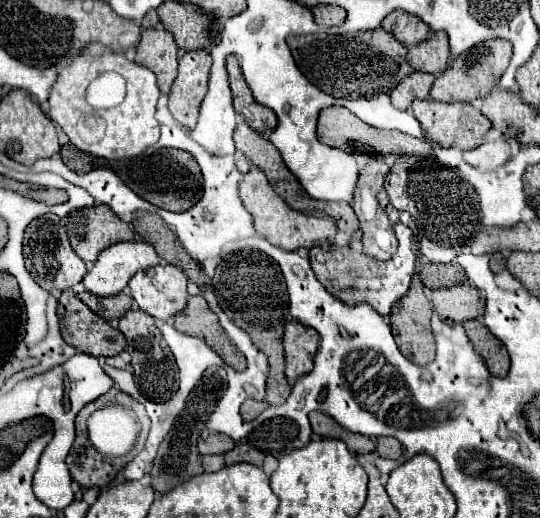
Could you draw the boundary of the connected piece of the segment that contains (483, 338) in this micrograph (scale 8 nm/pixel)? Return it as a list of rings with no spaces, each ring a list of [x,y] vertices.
[[[466,320],[462,322],[466,336],[470,338],[474,350],[484,358],[488,370],[494,376],[506,376],[508,374],[508,366],[510,366],[510,358],[506,352],[506,346],[478,320]]]

